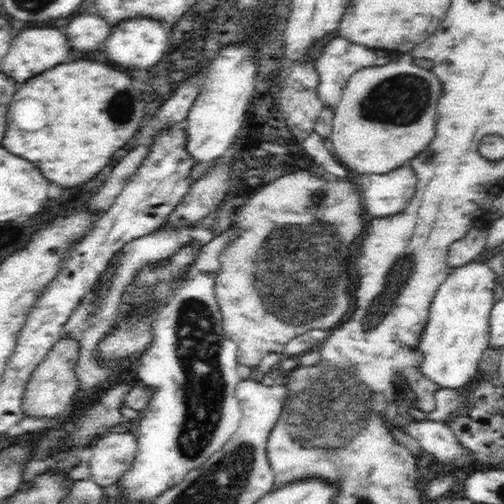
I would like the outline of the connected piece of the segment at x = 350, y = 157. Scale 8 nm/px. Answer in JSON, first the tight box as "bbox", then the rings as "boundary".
{"bbox":[329,53,442,174],"boundary":[[[404,53],[396,60],[384,60],[376,66],[358,70],[348,80],[342,98],[334,108],[329,145],[338,162],[358,170],[356,174],[388,174],[408,164],[434,138],[438,117],[436,105],[442,85],[431,69],[418,67],[413,60],[413,56]]]}

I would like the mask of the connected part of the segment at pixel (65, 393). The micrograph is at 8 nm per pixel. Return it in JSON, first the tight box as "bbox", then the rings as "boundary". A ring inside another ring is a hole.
{"bbox":[22,337,80,418],"boundary":[[[63,337],[46,355],[46,358],[34,368],[32,376],[28,379],[22,397],[22,410],[32,418],[63,418],[67,417],[74,407],[72,398],[78,390],[75,367],[80,356],[80,343],[78,340]]]}

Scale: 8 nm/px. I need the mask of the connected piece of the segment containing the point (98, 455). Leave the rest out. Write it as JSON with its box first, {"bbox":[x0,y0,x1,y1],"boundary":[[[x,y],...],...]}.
{"bbox":[91,430,138,490],"boundary":[[[123,430],[104,435],[91,449],[92,480],[107,490],[126,474],[138,453],[136,436]]]}

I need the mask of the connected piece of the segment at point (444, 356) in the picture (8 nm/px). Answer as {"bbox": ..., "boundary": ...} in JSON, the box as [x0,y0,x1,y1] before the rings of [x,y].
{"bbox":[418,259,497,388],"boundary":[[[477,259],[448,273],[445,281],[437,288],[436,295],[430,304],[428,322],[420,336],[418,349],[422,353],[420,375],[426,377],[435,386],[444,388],[463,388],[475,378],[479,370],[478,362],[490,344],[490,312],[494,307],[494,287],[497,276],[487,265],[486,259]]]}

